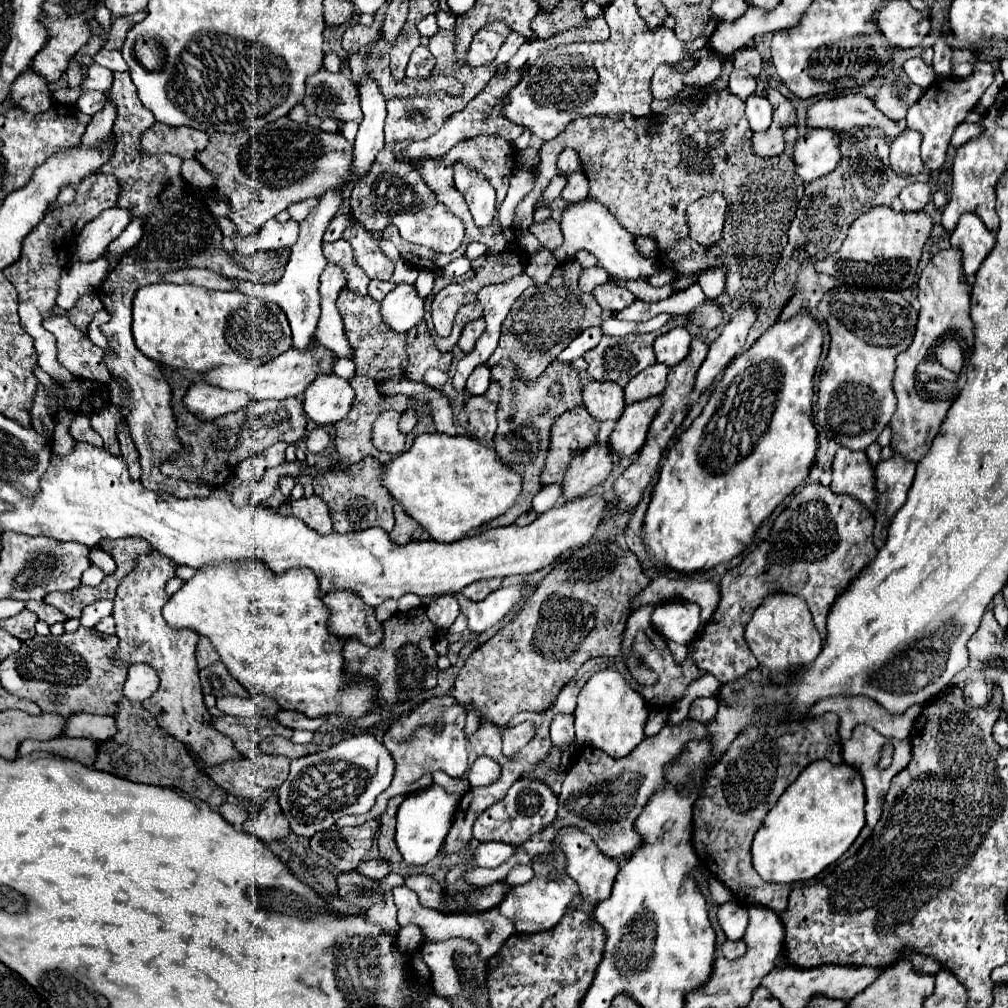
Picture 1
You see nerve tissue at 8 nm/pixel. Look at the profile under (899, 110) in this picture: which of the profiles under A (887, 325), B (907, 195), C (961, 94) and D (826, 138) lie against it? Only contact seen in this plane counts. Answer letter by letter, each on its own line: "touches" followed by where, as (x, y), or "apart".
A: apart
B: apart
C: touches (913, 103)
D: apart

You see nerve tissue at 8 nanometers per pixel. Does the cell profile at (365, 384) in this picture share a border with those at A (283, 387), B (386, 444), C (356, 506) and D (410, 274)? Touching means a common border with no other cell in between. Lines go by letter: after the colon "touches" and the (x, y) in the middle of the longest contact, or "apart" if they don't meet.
A: apart
B: touches (378, 418)
C: touches (351, 464)
D: apart

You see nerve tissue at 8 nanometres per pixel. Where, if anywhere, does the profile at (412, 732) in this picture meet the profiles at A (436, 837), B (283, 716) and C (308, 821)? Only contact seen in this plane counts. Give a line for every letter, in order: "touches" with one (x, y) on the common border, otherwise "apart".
A: touches (418, 790)
B: apart
C: touches (384, 790)

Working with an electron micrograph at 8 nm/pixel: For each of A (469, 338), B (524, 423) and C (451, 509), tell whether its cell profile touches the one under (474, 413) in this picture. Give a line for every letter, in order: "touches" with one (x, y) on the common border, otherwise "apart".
A: apart
B: touches (497, 409)
C: touches (478, 439)

